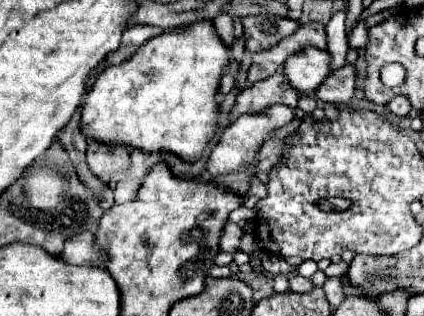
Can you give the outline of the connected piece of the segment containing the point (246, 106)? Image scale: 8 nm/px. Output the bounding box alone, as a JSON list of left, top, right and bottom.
[229,72,299,122]

